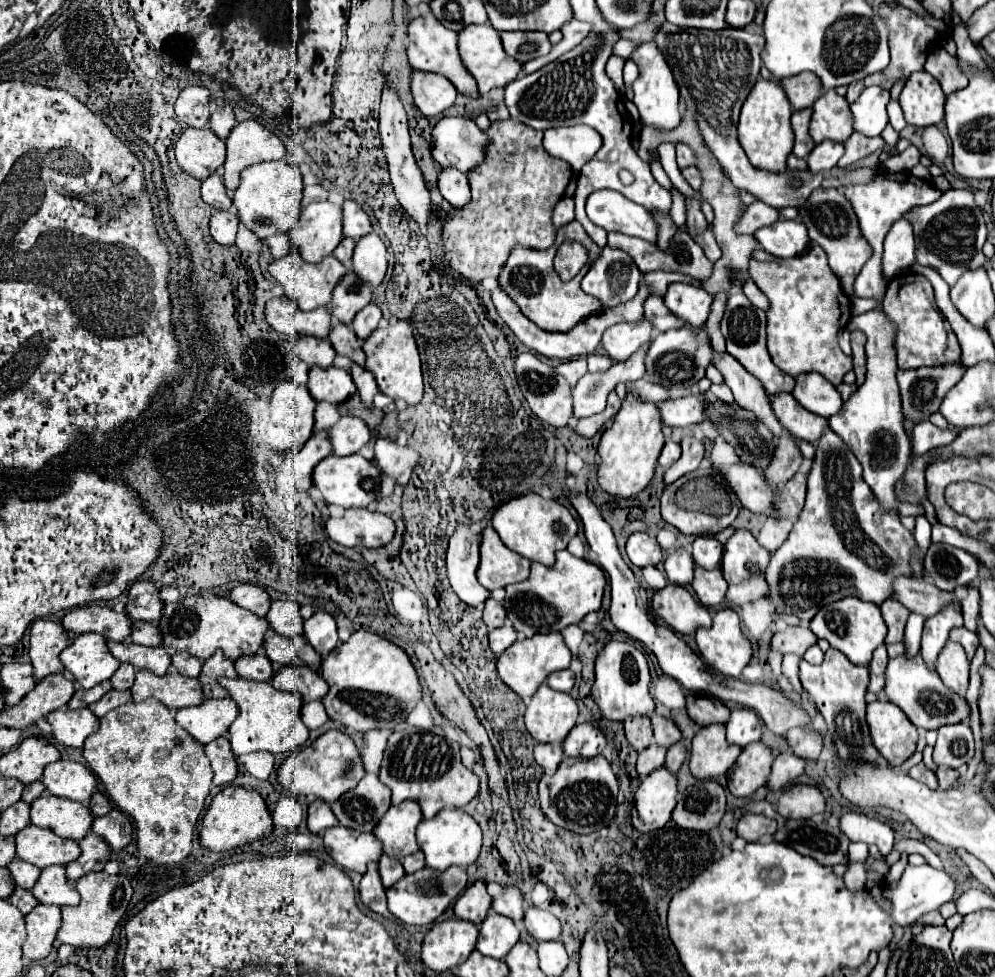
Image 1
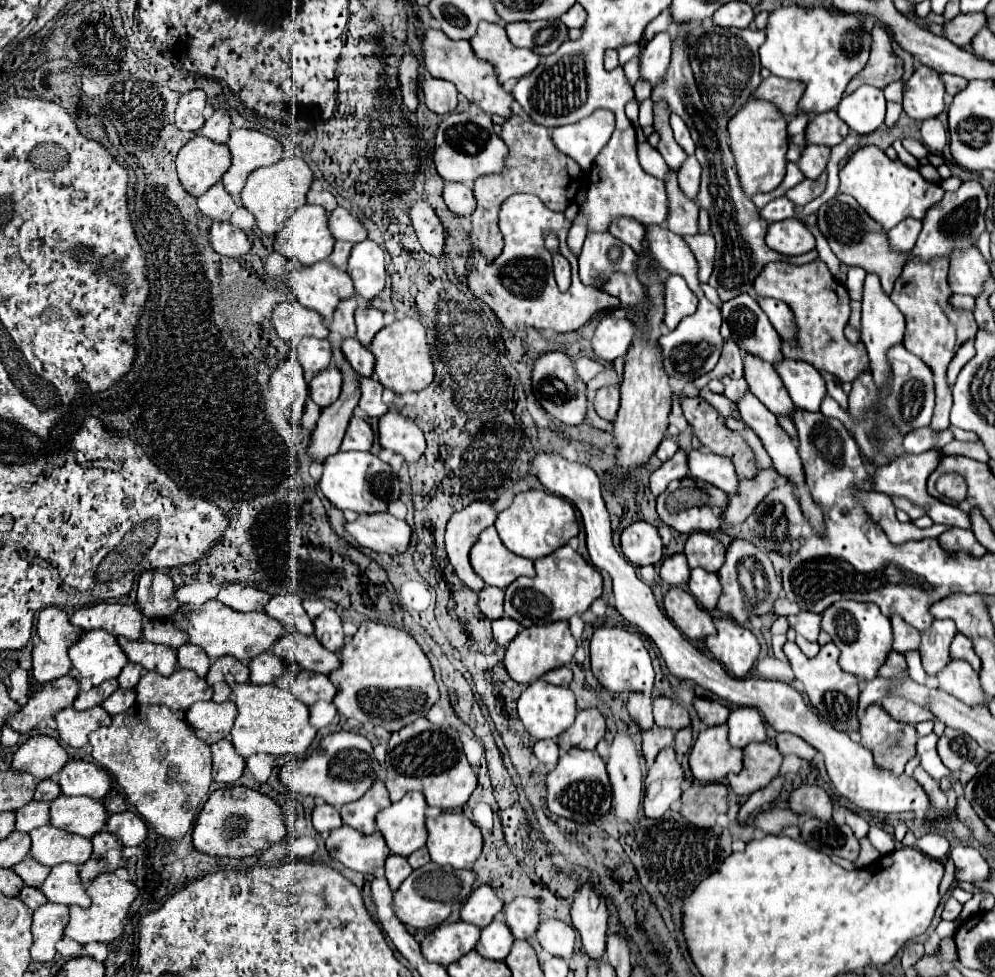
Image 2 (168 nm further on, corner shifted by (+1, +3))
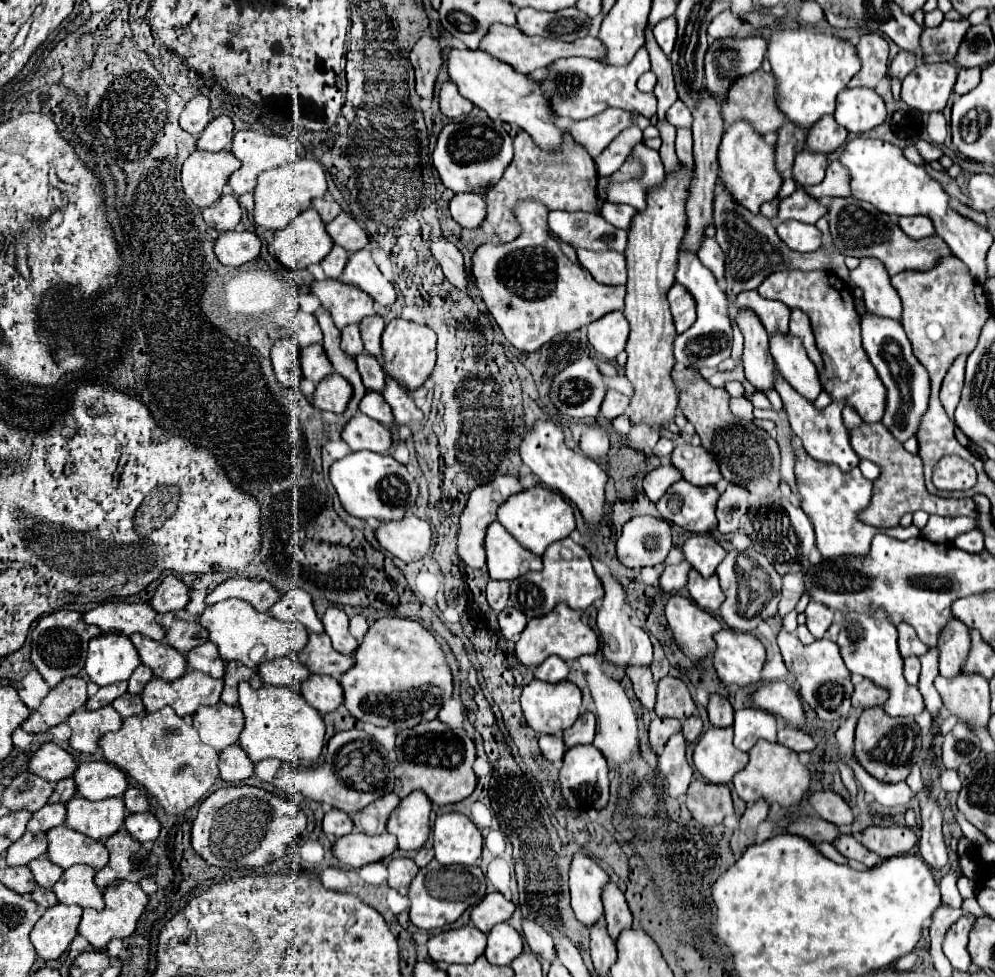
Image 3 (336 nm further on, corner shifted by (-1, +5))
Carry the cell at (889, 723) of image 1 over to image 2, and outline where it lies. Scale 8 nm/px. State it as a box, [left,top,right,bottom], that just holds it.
[859,703,915,775]

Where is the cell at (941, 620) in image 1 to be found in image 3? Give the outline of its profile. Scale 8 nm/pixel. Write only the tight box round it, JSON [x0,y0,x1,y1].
[939,619,971,677]

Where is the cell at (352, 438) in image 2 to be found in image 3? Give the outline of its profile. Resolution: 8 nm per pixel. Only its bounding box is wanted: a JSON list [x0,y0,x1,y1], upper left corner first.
[341,413,393,453]

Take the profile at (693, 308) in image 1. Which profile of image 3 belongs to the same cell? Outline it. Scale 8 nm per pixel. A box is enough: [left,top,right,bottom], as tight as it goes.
[667,283,695,333]

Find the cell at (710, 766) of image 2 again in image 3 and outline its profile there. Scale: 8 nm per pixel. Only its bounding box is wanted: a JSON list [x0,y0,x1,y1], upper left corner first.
[693,727,749,783]

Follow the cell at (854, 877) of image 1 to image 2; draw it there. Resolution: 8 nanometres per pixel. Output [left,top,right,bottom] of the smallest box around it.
[855,839,877,869]

